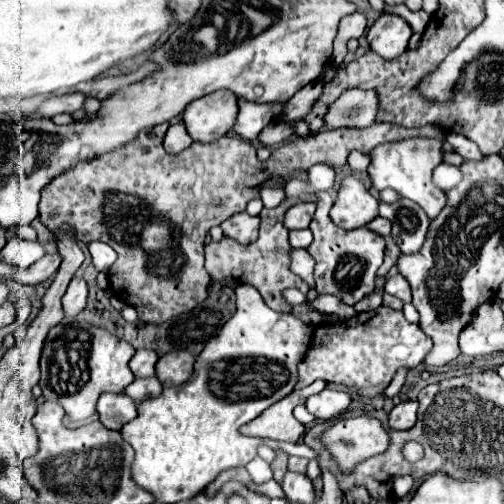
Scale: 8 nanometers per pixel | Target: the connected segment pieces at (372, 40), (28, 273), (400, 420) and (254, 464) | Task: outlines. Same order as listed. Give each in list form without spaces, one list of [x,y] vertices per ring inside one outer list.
[[[381,14],[369,28],[367,40],[373,52],[377,52],[381,58],[391,60],[407,50],[411,34],[413,30],[403,18],[395,14]]]
[[[45,254],[41,260],[37,260],[33,266],[29,266],[25,272],[21,272],[23,284],[39,284],[39,282],[47,280],[49,276],[53,276],[59,270],[61,260],[63,258],[59,254]]]
[[[407,400],[397,404],[391,412],[389,412],[389,426],[393,430],[409,430],[415,422],[417,422],[417,402]]]
[[[255,456],[247,464],[247,472],[251,474],[251,478],[253,478],[255,484],[265,484],[265,482],[269,482],[273,478],[273,472],[271,472],[269,464],[263,458],[259,458],[259,456]]]

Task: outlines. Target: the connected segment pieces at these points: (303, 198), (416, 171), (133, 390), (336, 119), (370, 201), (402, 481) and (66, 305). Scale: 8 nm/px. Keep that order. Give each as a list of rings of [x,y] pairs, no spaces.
[[[303,194],[294,198],[283,200],[277,208],[261,210],[261,228],[259,228],[259,238],[253,244],[237,244],[231,238],[223,238],[219,242],[209,242],[205,246],[205,262],[229,262],[229,274],[243,284],[251,284],[255,286],[261,296],[265,298],[265,304],[271,306],[277,312],[291,312],[291,306],[283,300],[281,292],[287,288],[299,288],[303,292],[307,292],[307,284],[295,276],[289,270],[291,264],[291,244],[289,244],[289,230],[283,226],[283,216],[287,212],[287,208],[291,208],[297,202],[315,202],[316,197],[313,194]]]
[[[411,138],[411,140],[387,142],[387,144],[379,144],[379,148],[373,148],[369,152],[369,156],[371,156],[371,164],[367,168],[367,174],[373,182],[373,188],[397,190],[403,198],[417,202],[431,220],[445,208],[445,204],[447,204],[445,192],[431,182],[431,174],[433,174],[435,166],[439,166],[443,160],[443,142],[441,140]]]
[[[153,376],[153,378],[137,378],[133,384],[129,384],[125,388],[125,394],[131,396],[137,404],[147,400],[147,398],[157,398],[161,394],[161,384],[159,380]]]
[[[349,88],[329,104],[325,124],[329,128],[367,128],[377,120],[379,98],[375,90]]]
[[[349,176],[341,182],[337,200],[331,208],[331,220],[345,230],[355,230],[377,218],[377,206],[379,200],[375,200],[357,178]]]
[[[411,476],[398,477],[393,481],[393,493],[396,498],[403,498],[411,490],[411,486],[413,486],[413,478]]]
[[[73,278],[63,296],[63,314],[65,318],[75,318],[83,312],[87,302],[87,282],[83,278]]]

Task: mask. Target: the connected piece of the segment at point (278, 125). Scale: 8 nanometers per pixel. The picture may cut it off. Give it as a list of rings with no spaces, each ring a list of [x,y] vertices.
[[[271,122],[261,134],[259,134],[259,142],[263,146],[273,146],[279,142],[285,142],[287,138],[291,138],[295,134],[295,128],[291,126],[291,122]]]

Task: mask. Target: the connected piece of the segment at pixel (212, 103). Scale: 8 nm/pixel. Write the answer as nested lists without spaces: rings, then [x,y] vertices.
[[[219,90],[191,102],[183,112],[183,122],[195,142],[215,142],[227,134],[237,118],[239,98],[233,92]]]

